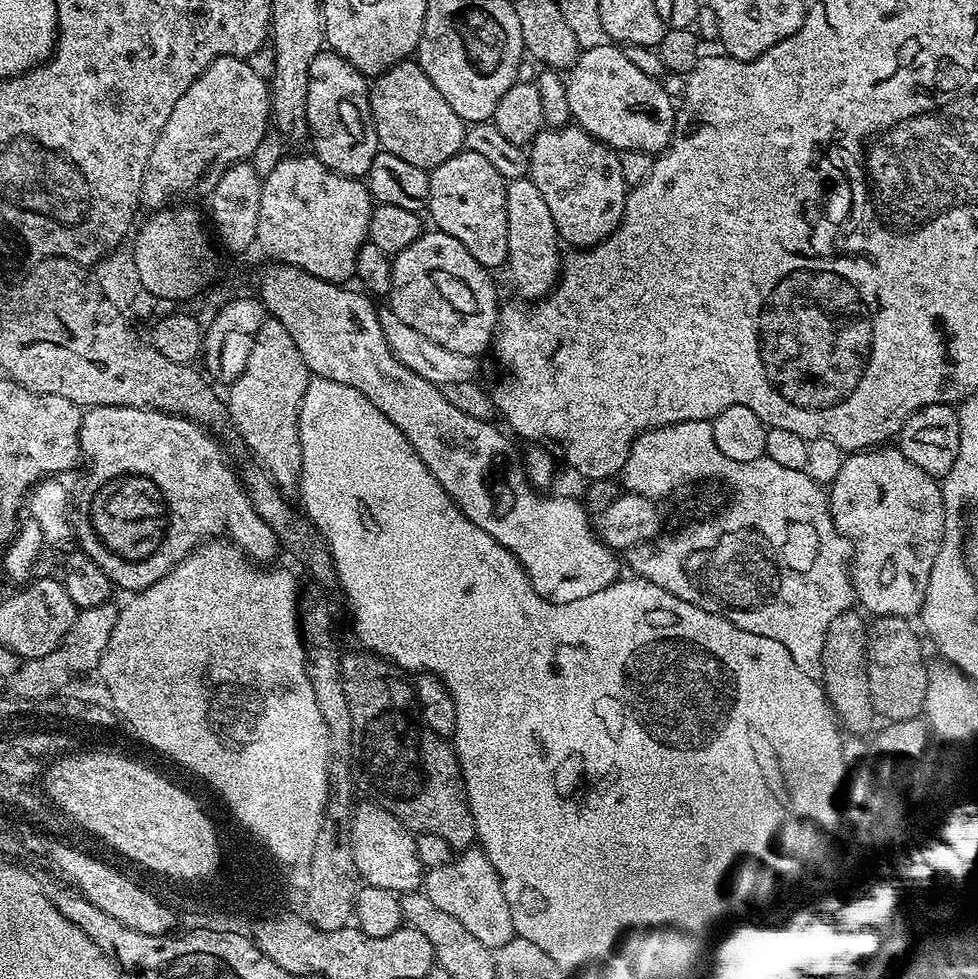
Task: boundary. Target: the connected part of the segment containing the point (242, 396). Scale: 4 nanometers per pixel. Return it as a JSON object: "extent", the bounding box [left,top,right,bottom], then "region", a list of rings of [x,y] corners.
{"extent":[226,318,310,494],"region":[[[267,318],[258,328],[253,338],[250,356],[246,359],[243,373],[227,385],[226,403],[228,405],[228,419],[231,427],[236,427],[238,435],[244,439],[246,447],[252,451],[251,459],[260,467],[265,468],[270,478],[285,494],[292,494],[299,489],[300,471],[302,470],[302,446],[298,434],[300,421],[300,407],[302,398],[306,394],[306,386],[310,373],[306,362],[302,362],[302,354],[298,354],[298,346],[294,346],[294,338],[286,331],[282,322]]]}

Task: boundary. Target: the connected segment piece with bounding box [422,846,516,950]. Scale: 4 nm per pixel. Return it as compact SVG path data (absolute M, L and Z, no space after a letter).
M479 846L463 849L446 866L427 869L422 876L422 891L439 909L458 918L479 942L491 950L505 946L516 936L500 875Z

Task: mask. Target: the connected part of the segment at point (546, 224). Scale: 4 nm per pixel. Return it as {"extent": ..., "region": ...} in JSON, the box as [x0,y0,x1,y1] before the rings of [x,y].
{"extent":[506,178,562,297],"region":[[[530,178],[507,181],[506,190],[506,238],[508,239],[508,263],[506,272],[512,275],[512,284],[524,296],[545,297],[555,287],[562,271],[562,241],[556,235],[554,218],[546,207],[538,186]]]}

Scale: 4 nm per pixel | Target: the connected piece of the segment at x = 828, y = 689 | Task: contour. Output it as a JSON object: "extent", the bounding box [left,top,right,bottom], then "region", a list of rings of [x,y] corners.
{"extent":[819,610,874,733],"region":[[[849,610],[831,620],[830,626],[826,626],[820,655],[819,681],[824,686],[828,704],[836,715],[839,727],[845,733],[864,732],[868,727],[871,729],[874,720],[870,694],[867,693],[867,656],[864,649],[867,623],[865,617],[857,612]]]}

